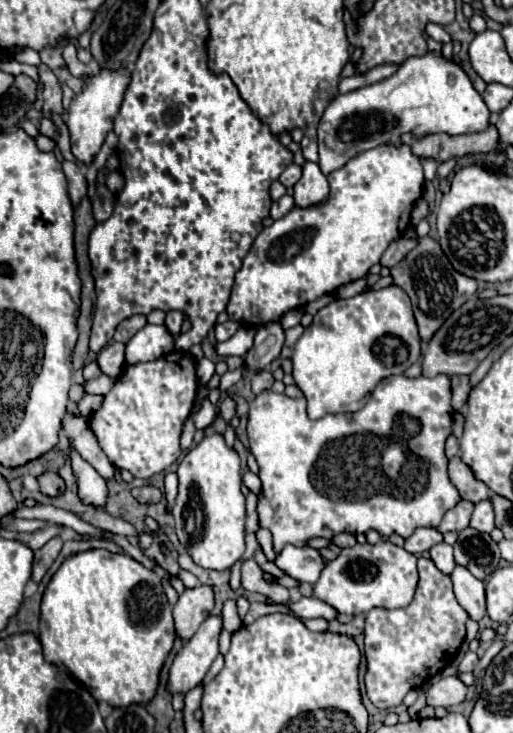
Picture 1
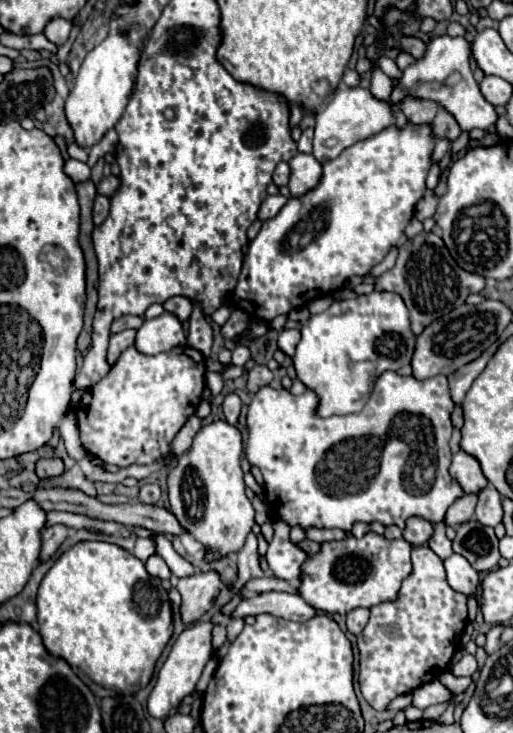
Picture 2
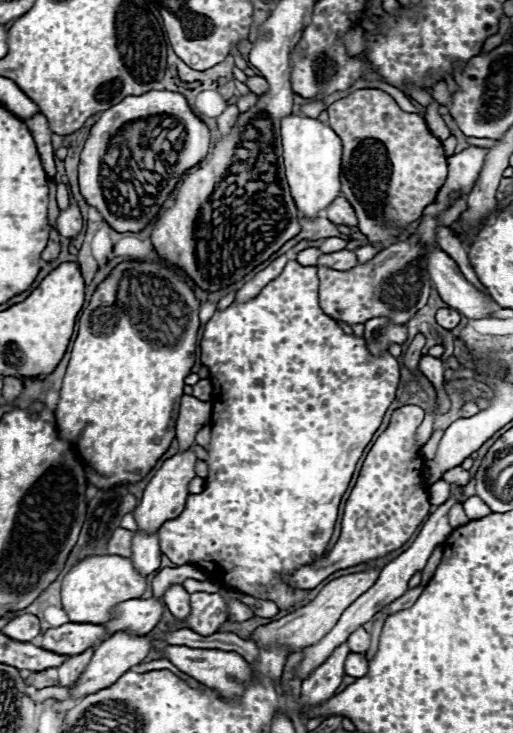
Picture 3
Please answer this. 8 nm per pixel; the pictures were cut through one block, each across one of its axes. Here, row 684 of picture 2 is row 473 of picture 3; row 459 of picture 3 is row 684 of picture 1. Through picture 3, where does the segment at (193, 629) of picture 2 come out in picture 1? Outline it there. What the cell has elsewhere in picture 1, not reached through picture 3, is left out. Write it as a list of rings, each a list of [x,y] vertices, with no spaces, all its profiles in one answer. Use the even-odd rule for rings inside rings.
[[[208,616],[200,624],[198,632],[188,640],[188,644],[182,646],[170,668],[168,690],[172,694],[174,692],[186,694],[200,684],[210,664],[218,656],[218,638],[222,628],[224,628],[222,616]]]

